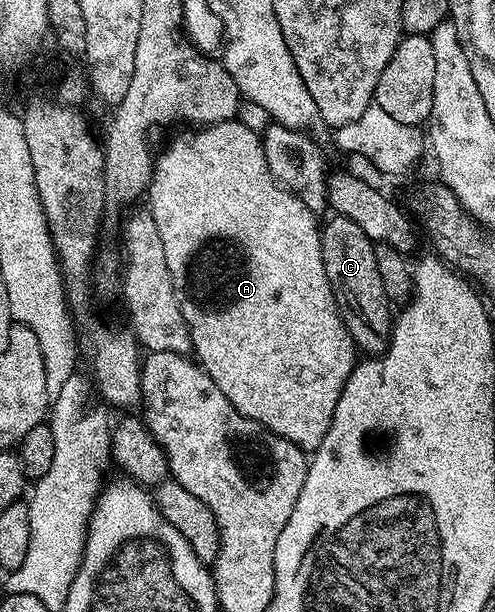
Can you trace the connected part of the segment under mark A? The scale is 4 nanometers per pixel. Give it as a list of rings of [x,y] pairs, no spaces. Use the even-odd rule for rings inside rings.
[[[240,119],[221,121],[190,132],[194,133],[180,134],[162,154],[157,154],[154,173],[150,177],[148,212],[156,223],[156,231],[160,231],[160,243],[164,243],[164,263],[168,263],[168,276],[174,288],[176,303],[180,307],[180,315],[190,328],[193,356],[205,369],[212,383],[216,383],[216,387],[224,391],[228,403],[232,403],[232,407],[240,411],[240,415],[296,443],[296,447],[304,451],[313,451],[320,447],[320,443],[324,443],[324,435],[328,435],[328,422],[336,409],[336,399],[342,397],[344,383],[350,381],[352,367],[356,364],[354,341],[344,327],[342,316],[338,314],[332,283],[328,283],[328,271],[324,271],[320,223],[298,194],[288,192],[275,181],[264,155],[261,136]]]

